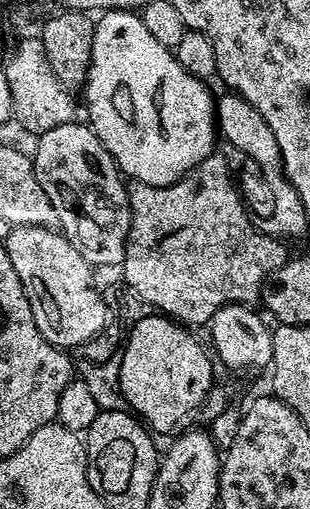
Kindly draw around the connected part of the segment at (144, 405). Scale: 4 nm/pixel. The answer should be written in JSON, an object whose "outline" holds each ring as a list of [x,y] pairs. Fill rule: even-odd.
{"outline":[[[151,314],[129,325],[117,361],[118,388],[126,399],[125,407],[141,418],[151,433],[173,433],[181,420],[197,413],[215,383],[211,353],[206,353],[190,332],[193,331],[189,327],[165,314]]]}

